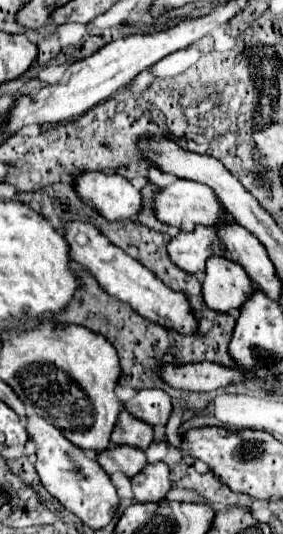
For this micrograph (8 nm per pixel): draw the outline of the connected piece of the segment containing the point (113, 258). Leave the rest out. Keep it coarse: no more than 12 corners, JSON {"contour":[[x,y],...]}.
{"contour":[[65,224],[71,258],[141,316],[197,332],[181,292],[165,288],[95,226]]}

